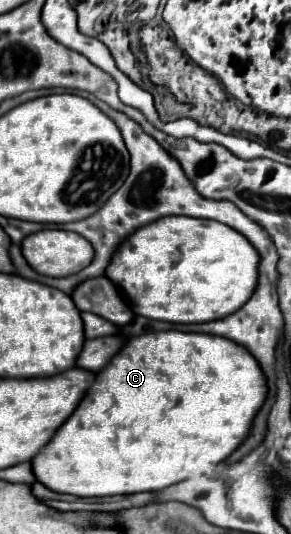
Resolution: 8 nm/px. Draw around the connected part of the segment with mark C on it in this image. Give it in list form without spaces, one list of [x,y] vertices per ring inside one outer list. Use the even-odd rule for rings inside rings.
[[[182,331],[126,335],[126,341],[120,353],[116,353],[116,357],[104,369],[96,373],[94,383],[86,389],[84,399],[74,409],[72,417],[64,421],[60,433],[56,433],[56,437],[52,437],[52,441],[48,441],[44,449],[40,449],[40,457],[36,457],[36,461],[30,461],[30,465],[36,479],[56,493],[68,493],[76,497],[106,497],[106,495],[130,495],[130,493],[140,493],[140,491],[160,491],[180,481],[186,481],[190,477],[196,477],[200,473],[206,473],[210,467],[224,461],[248,435],[250,421],[256,409],[260,409],[264,399],[266,399],[266,379],[260,367],[256,365],[256,359],[248,355],[244,347],[224,337],[214,337],[214,335],[204,335],[204,333],[182,333]]]

